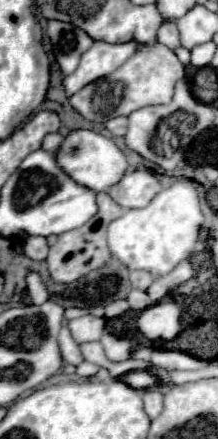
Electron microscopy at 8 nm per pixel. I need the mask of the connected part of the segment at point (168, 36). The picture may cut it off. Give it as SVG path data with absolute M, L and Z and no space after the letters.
M165 21L161 25L161 31L159 31L159 43L167 45L169 49L177 49L181 43L179 43L179 31L177 31L177 25L175 21Z

